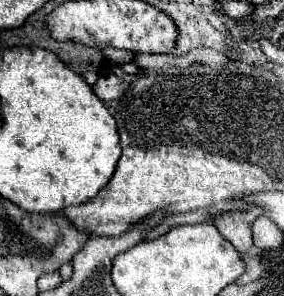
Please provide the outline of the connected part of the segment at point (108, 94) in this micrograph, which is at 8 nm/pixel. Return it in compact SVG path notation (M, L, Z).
M106 74L106 76L100 76L94 92L100 100L104 102L110 102L110 100L120 100L122 94L126 94L126 90L130 90L128 82L120 80L116 74Z

